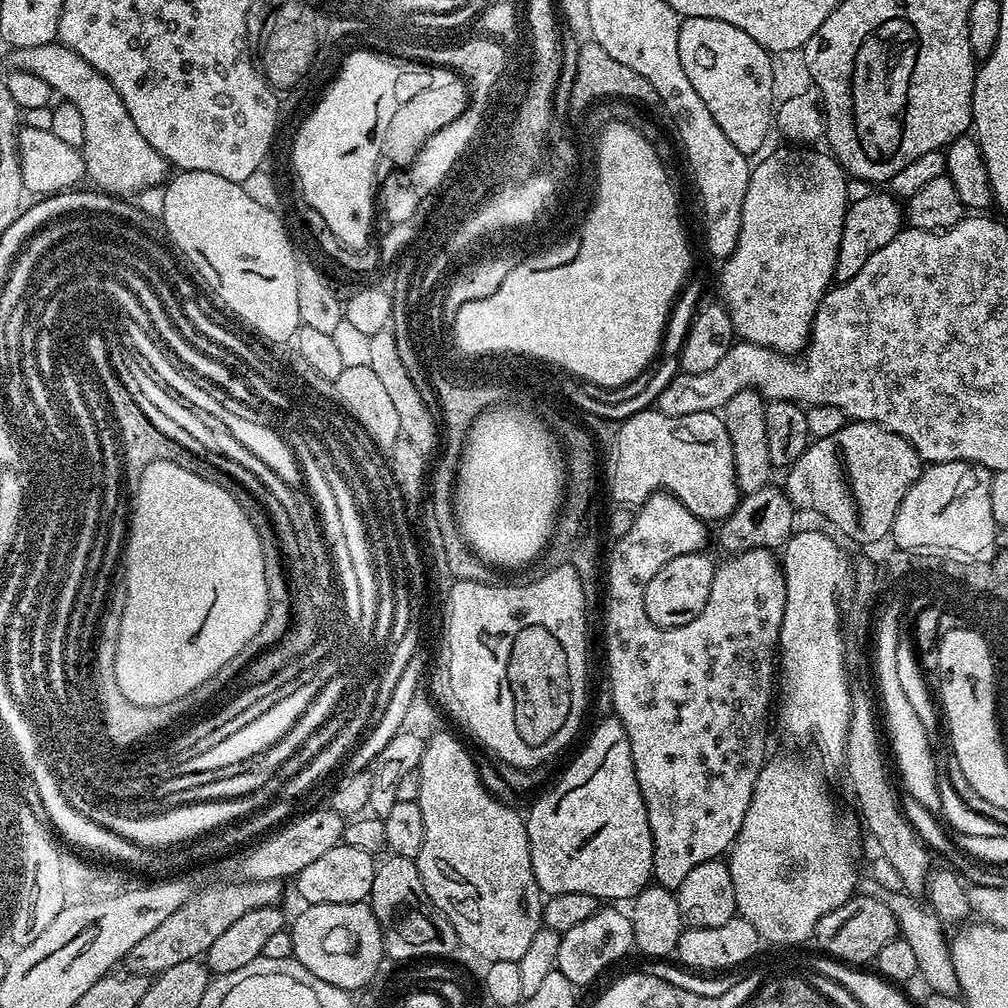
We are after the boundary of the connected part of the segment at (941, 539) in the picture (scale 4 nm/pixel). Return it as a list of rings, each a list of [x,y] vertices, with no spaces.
[[[955,460],[945,464],[928,464],[920,477],[910,486],[898,514],[890,540],[896,548],[912,544],[936,544],[949,548],[960,548],[960,552],[982,554],[998,534],[994,514],[990,514],[990,482],[992,473],[981,464],[967,464]]]

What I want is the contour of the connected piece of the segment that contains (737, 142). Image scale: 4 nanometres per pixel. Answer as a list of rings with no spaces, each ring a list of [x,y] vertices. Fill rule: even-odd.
[[[689,16],[680,22],[678,58],[682,58],[682,70],[686,70],[690,86],[698,90],[698,98],[706,102],[722,134],[744,156],[755,157],[755,152],[767,142],[768,131],[774,128],[770,53],[758,46],[750,34],[730,26],[730,22]]]

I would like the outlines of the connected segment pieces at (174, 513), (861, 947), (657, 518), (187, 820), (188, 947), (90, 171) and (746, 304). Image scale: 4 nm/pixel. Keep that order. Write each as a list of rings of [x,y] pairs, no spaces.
[[[154,462],[146,466],[140,479],[135,481],[134,488],[136,488],[136,501],[130,504],[130,527],[127,529],[126,547],[122,552],[125,608],[122,610],[121,630],[116,639],[114,674],[118,682],[118,690],[128,693],[131,700],[142,698],[146,702],[158,702],[169,700],[170,697],[185,692],[186,686],[203,684],[204,679],[213,679],[214,674],[222,670],[228,657],[245,647],[244,640],[260,617],[260,602],[264,597],[264,572],[258,571],[256,539],[250,538],[250,530],[244,528],[240,508],[235,508],[234,498],[230,498],[226,490],[216,488],[214,482],[206,482],[206,478],[198,478],[198,474],[190,474],[190,470],[182,470],[182,466],[174,462]]]
[[[857,894],[847,900],[838,910],[830,910],[826,918],[816,924],[814,944],[821,948],[820,952],[827,954],[836,961],[846,965],[864,966],[875,961],[878,950],[886,946],[886,942],[897,939],[898,923],[890,906],[875,898]]]
[[[658,490],[649,500],[644,501],[635,509],[632,521],[630,522],[630,530],[626,530],[626,534],[615,537],[612,548],[612,553],[608,556],[608,592],[606,588],[606,600],[608,596],[608,605],[604,608],[604,632],[608,635],[608,684],[612,687],[612,708],[615,719],[620,721],[620,725],[626,730],[626,738],[630,742],[630,754],[634,762],[634,774],[638,778],[638,790],[642,794],[642,798],[646,802],[646,818],[650,822],[650,834],[654,842],[654,862],[652,863],[652,874],[655,883],[662,888],[670,888],[677,890],[682,882],[686,879],[686,874],[694,867],[701,865],[707,860],[714,860],[723,857],[725,853],[731,849],[732,844],[736,841],[738,830],[742,830],[742,822],[746,818],[746,810],[750,810],[750,798],[754,794],[754,786],[758,782],[758,774],[763,770],[766,763],[766,755],[764,751],[768,748],[768,715],[773,715],[774,712],[774,689],[778,684],[778,645],[780,642],[780,627],[782,626],[782,614],[786,610],[786,582],[784,581],[784,570],[779,559],[776,560],[771,551],[766,548],[751,548],[745,552],[737,552],[727,557],[728,561],[717,567],[716,577],[710,586],[710,598],[706,602],[706,606],[702,610],[702,614],[698,614],[698,618],[694,618],[694,622],[686,622],[686,626],[674,626],[673,628],[660,628],[654,622],[650,622],[650,618],[646,614],[646,606],[644,605],[644,595],[646,594],[646,586],[650,582],[650,578],[654,578],[654,574],[658,574],[658,570],[662,570],[662,566],[666,566],[666,562],[670,562],[674,558],[678,558],[682,554],[690,554],[691,552],[699,552],[705,547],[704,543],[708,540],[709,525],[705,521],[699,520],[696,515],[690,510],[686,510],[686,506],[682,506],[682,502],[676,496],[671,496],[669,492]]]
[[[247,797],[232,798],[230,800],[210,801],[204,803],[194,803],[174,808],[170,811],[151,813],[148,818],[117,816],[109,813],[105,817],[99,817],[100,826],[113,830],[128,841],[142,845],[144,848],[172,848],[185,843],[201,839],[222,827],[227,827],[231,823],[247,817],[244,812],[244,804]]]
[[[233,880],[233,884],[212,884],[201,892],[200,889],[193,891],[191,898],[178,906],[178,910],[174,910],[174,914],[170,914],[162,926],[150,930],[150,934],[146,934],[146,938],[142,938],[142,942],[138,942],[138,946],[128,952],[122,961],[123,967],[140,976],[155,978],[170,970],[170,966],[178,966],[178,962],[200,960],[208,953],[210,946],[214,946],[214,938],[230,930],[230,926],[234,926],[242,914],[281,903],[282,884],[279,880]]]
[[[59,42],[17,48],[11,55],[12,68],[38,74],[38,78],[45,79],[61,101],[78,106],[82,114],[82,126],[86,130],[82,149],[84,171],[87,179],[92,179],[99,191],[128,198],[133,195],[131,192],[140,192],[144,187],[152,188],[155,184],[160,186],[165,183],[170,172],[168,161],[162,158],[162,154],[158,154],[158,150],[154,150],[154,146],[150,146],[150,142],[146,142],[146,138],[142,138],[118,90],[114,90],[112,83],[98,70],[94,70],[90,62]]]
[[[786,146],[780,148],[777,152],[769,154],[765,160],[757,159],[752,173],[750,182],[746,186],[746,202],[742,202],[742,226],[738,230],[738,246],[728,259],[719,265],[720,267],[720,296],[725,308],[730,314],[733,333],[745,344],[757,344],[763,348],[769,348],[775,352],[781,352],[784,356],[795,357],[803,353],[808,347],[808,336],[812,333],[812,320],[816,317],[818,306],[822,302],[828,289],[833,287],[834,277],[836,274],[836,263],[838,262],[838,246],[842,242],[842,226],[846,222],[848,213],[848,182],[849,177],[836,160],[836,157],[827,151],[815,152],[812,146]]]

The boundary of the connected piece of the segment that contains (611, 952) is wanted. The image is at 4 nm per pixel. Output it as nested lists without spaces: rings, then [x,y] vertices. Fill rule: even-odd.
[[[616,906],[597,907],[596,913],[586,922],[578,922],[571,930],[566,930],[560,938],[555,971],[566,974],[570,982],[577,986],[596,980],[615,960],[620,960],[633,951],[632,918],[627,911],[619,912]]]

